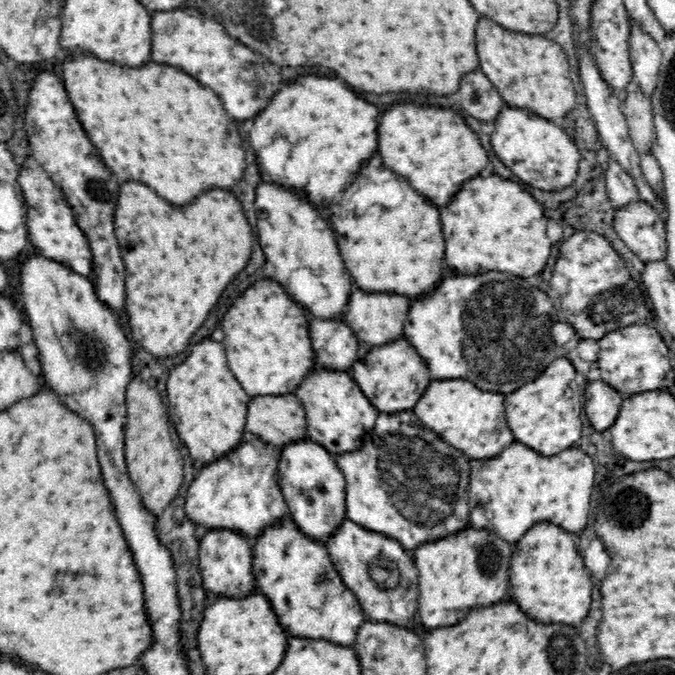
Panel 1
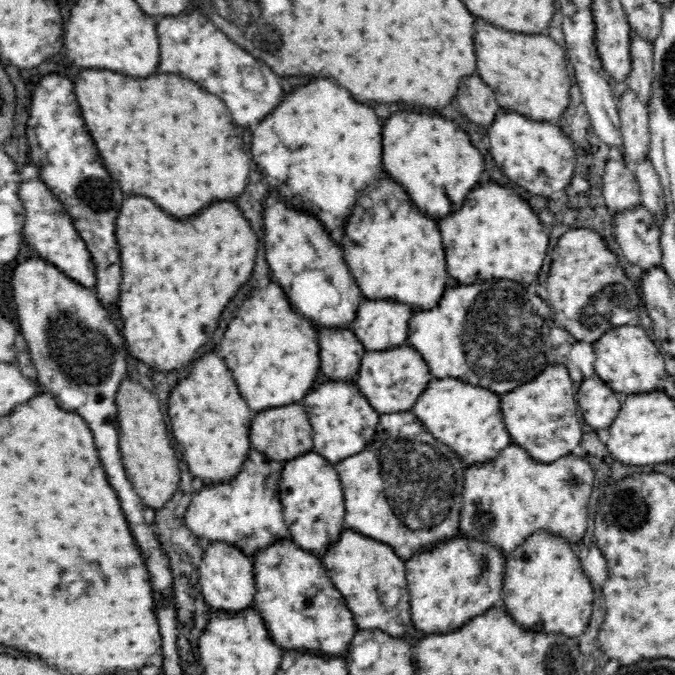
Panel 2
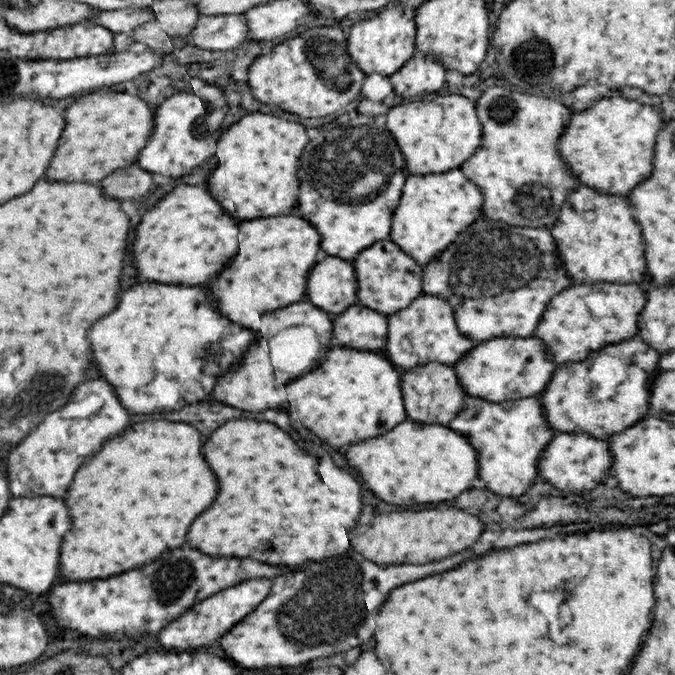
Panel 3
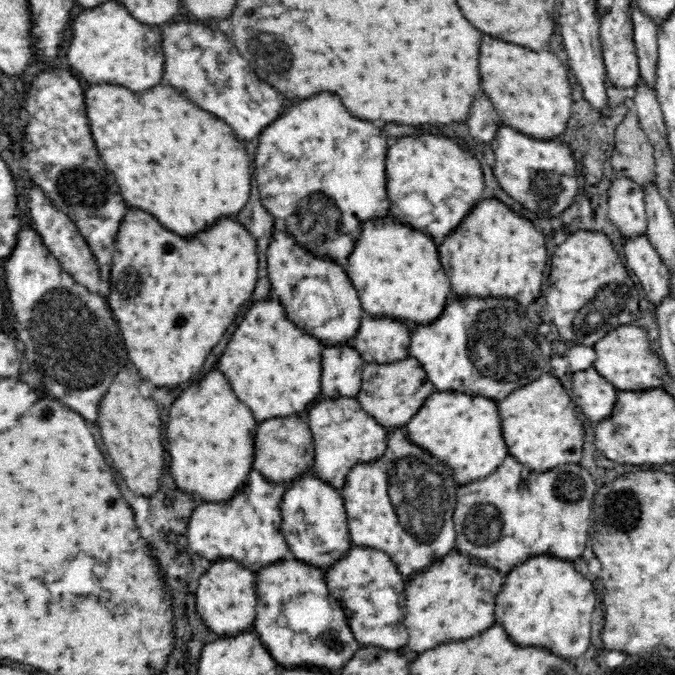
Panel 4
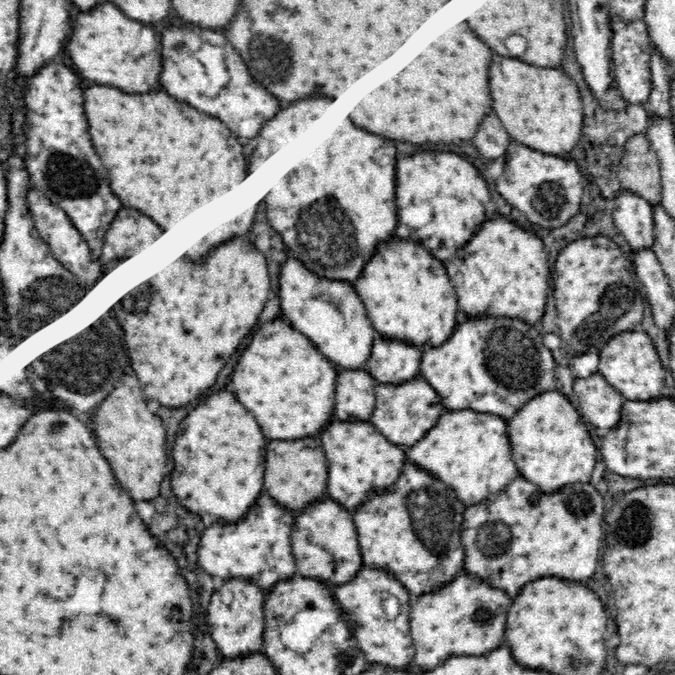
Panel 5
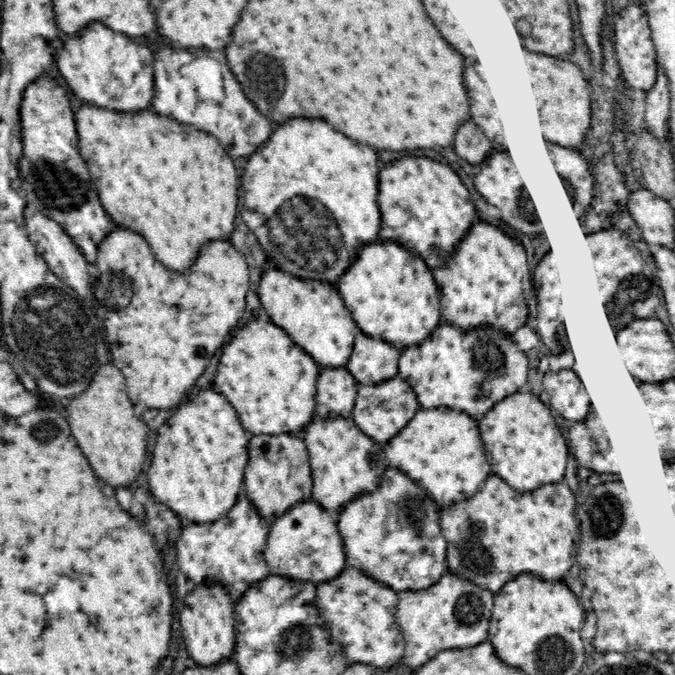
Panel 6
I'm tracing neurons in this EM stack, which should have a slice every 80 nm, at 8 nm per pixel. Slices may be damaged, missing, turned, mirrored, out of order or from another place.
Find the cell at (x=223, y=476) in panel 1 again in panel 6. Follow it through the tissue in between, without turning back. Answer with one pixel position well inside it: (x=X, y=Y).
(x=231, y=552)

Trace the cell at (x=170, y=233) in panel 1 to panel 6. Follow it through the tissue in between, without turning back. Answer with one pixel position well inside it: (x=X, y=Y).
(x=162, y=326)

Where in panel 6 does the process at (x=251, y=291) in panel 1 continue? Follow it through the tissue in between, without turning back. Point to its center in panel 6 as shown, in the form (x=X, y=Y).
(x=272, y=385)

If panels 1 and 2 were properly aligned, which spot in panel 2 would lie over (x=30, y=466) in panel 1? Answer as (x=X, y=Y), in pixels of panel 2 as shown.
(x=29, y=460)

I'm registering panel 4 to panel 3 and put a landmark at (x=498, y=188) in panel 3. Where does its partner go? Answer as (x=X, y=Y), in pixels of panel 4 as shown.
(x=493, y=488)

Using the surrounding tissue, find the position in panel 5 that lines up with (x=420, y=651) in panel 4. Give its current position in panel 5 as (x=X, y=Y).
(x=429, y=661)

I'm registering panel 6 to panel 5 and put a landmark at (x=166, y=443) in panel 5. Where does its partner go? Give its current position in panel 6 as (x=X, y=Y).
(x=151, y=436)

